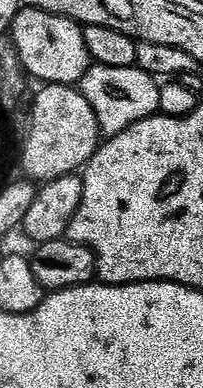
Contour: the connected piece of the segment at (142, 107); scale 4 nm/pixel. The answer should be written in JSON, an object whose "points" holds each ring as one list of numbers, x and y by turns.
{"points":[[93,64,89,66,82,83,82,92,94,108,100,129,105,135,124,134,135,122,153,117,160,110,161,83,146,71,130,68,110,68]]}

